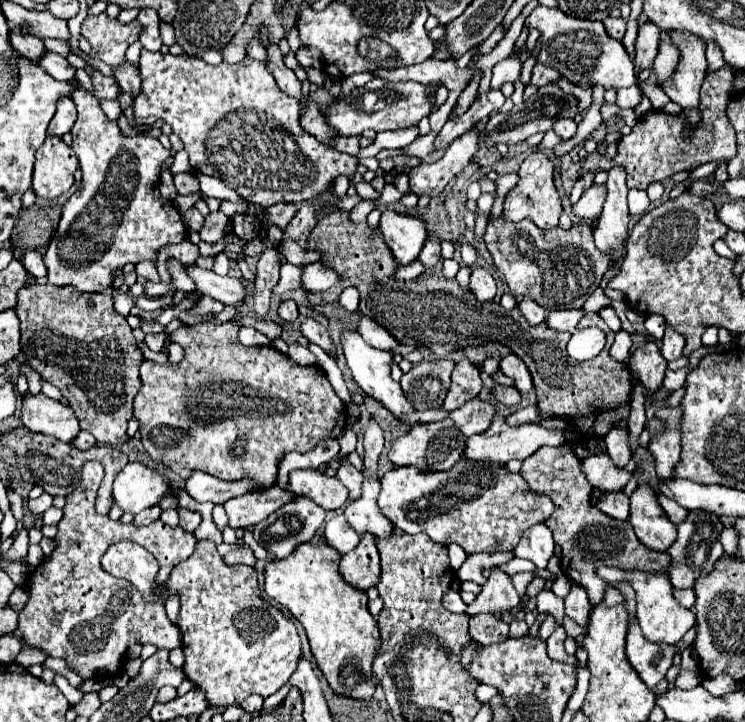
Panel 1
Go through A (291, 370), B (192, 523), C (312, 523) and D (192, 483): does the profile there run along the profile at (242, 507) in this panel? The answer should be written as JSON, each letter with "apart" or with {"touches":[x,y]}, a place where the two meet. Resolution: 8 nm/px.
{"A":{"touches":[263,490]},"B":"apart","C":{"touches":[276,510]},"D":{"touches":[236,497]}}

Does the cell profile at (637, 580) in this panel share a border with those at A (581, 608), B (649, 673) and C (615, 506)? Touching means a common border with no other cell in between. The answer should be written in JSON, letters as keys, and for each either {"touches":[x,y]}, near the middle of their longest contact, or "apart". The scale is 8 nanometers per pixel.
{"A":"apart","B":{"touches":[647,638]},"C":"apart"}

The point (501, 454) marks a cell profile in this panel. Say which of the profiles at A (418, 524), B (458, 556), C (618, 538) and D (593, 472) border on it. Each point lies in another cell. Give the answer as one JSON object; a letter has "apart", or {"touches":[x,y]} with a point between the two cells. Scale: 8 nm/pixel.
{"A":{"touches":[482,461]},"B":"apart","C":{"touches":[542,446]},"D":"apart"}

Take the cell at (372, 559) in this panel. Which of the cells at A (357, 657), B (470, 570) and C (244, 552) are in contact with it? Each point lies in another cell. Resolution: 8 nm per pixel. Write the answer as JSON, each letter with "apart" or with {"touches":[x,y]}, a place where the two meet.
{"A":{"touches":[345,581]},"B":"apart","C":"apart"}

